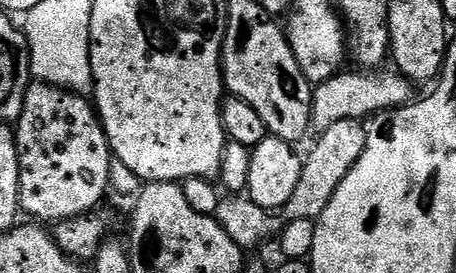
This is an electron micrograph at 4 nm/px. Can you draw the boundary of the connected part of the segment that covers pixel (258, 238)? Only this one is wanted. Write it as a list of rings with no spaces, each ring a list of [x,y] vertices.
[[[345,119],[325,128],[321,134],[323,136],[317,141],[310,155],[307,154],[303,162],[300,183],[296,185],[292,200],[282,209],[280,216],[264,210],[247,196],[230,195],[223,198],[221,205],[217,207],[215,219],[232,237],[234,243],[246,251],[264,244],[272,237],[277,238],[287,222],[308,219],[316,221],[328,207],[328,201],[335,195],[340,181],[349,175],[357,161],[365,154],[368,132],[367,124],[360,119]]]

